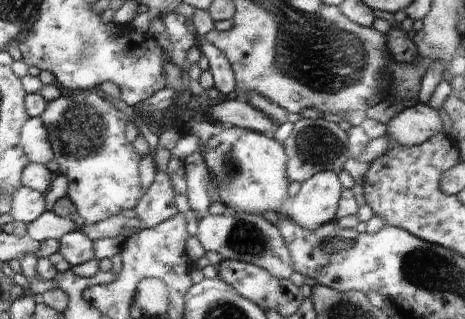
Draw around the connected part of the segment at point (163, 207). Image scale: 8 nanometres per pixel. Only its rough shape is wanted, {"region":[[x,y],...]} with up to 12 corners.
{"region":[[166,171],[136,206],[136,216],[154,228],[178,212]]}

